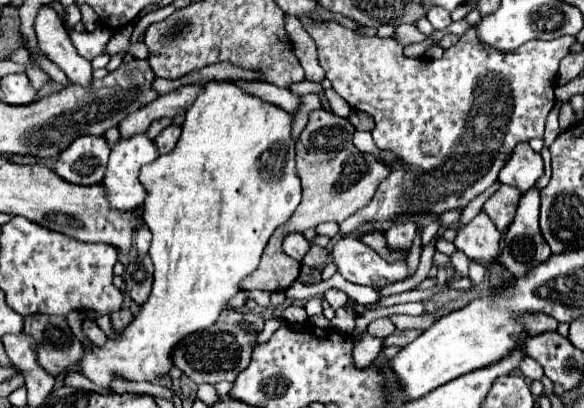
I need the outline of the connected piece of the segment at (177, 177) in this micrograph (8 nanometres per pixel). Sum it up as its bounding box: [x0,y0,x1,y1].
[78,81,302,389]

